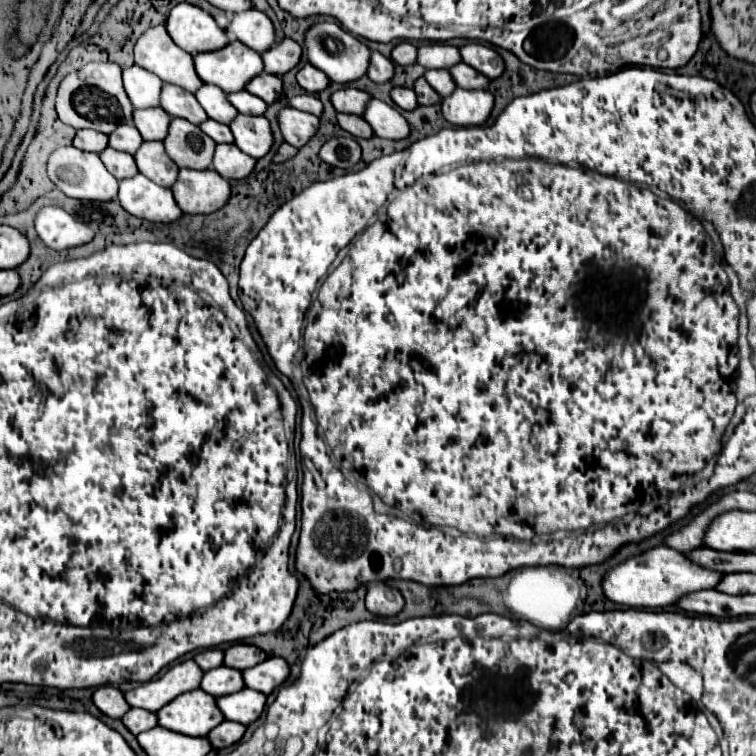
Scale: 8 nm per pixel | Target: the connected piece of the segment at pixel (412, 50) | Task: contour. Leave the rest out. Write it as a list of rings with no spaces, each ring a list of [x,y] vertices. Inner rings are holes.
[[[402,41],[392,49],[392,61],[398,65],[412,65],[416,61],[416,45]]]

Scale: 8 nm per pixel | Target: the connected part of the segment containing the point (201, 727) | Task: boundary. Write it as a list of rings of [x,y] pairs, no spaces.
[[[202,689],[178,695],[174,701],[164,705],[156,717],[160,727],[190,737],[206,737],[210,729],[224,721],[224,715],[216,707],[216,699],[206,695]]]

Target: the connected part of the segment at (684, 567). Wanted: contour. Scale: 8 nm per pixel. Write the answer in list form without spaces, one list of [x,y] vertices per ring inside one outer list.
[[[666,545],[648,549],[636,557],[628,557],[626,561],[610,567],[602,577],[602,591],[606,599],[640,609],[662,609],[674,605],[678,597],[700,591],[700,589],[714,589],[716,583],[722,579],[722,573],[702,569],[700,565],[688,561],[680,551],[674,551]]]

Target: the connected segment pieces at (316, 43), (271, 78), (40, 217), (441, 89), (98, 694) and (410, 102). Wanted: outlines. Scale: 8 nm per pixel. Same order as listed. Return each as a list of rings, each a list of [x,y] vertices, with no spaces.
[[[324,17],[320,21],[316,21],[306,33],[304,33],[304,45],[306,45],[306,55],[308,61],[318,67],[320,71],[324,71],[328,75],[330,81],[336,83],[350,83],[360,79],[366,69],[368,69],[368,61],[370,61],[370,49],[356,39],[352,33],[344,31],[336,21],[332,21],[330,17]]]
[[[262,71],[260,77],[248,81],[246,91],[250,91],[252,95],[260,97],[266,103],[274,103],[282,91],[282,79],[278,75],[268,75],[266,71]]]
[[[42,207],[34,217],[34,229],[38,237],[54,251],[78,247],[92,241],[94,233],[88,225],[76,221],[60,207]]]
[[[428,69],[428,71],[424,73],[424,79],[430,83],[430,87],[436,89],[436,93],[438,93],[442,99],[448,97],[448,95],[452,93],[452,89],[456,87],[454,79],[450,77],[450,73],[448,73],[446,69],[436,69],[436,71]]]
[[[102,685],[94,691],[94,705],[108,717],[112,719],[120,719],[128,709],[130,705],[124,701],[124,695],[120,689],[112,687],[112,685]]]
[[[394,87],[394,89],[390,91],[390,97],[392,97],[392,101],[394,101],[400,109],[404,109],[404,111],[412,111],[412,109],[418,107],[418,103],[416,103],[416,93],[414,93],[412,89]]]

